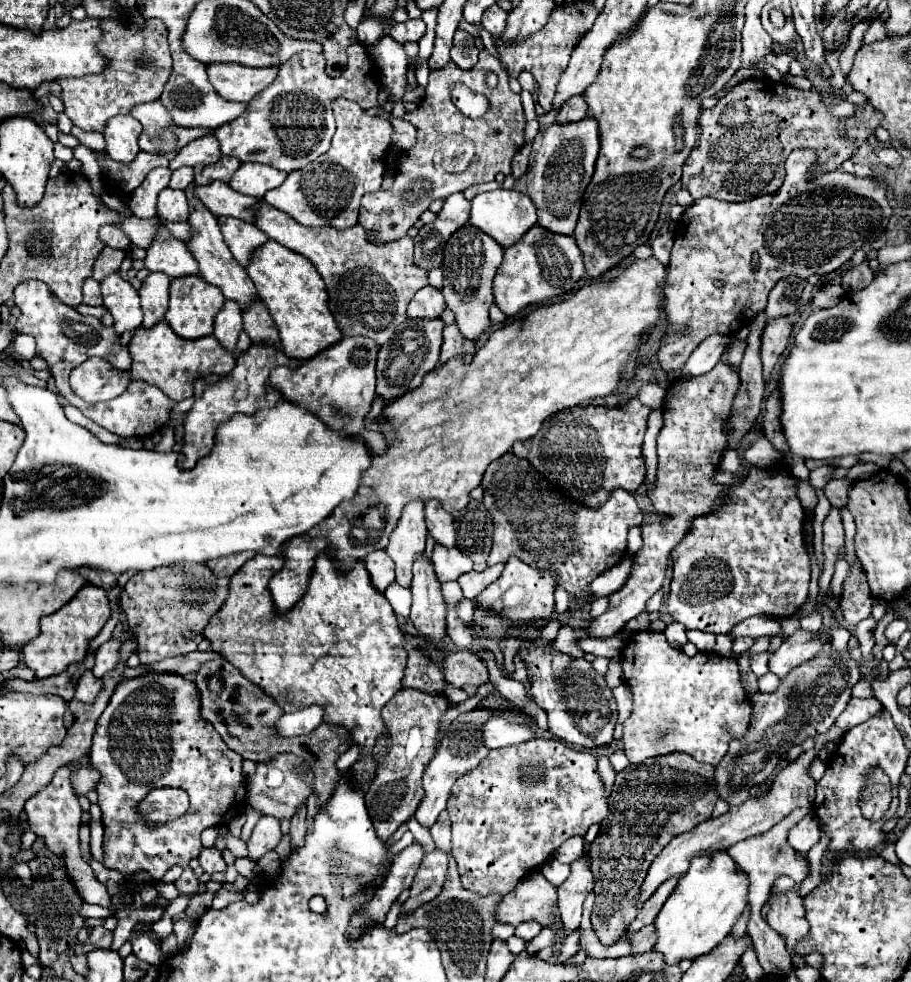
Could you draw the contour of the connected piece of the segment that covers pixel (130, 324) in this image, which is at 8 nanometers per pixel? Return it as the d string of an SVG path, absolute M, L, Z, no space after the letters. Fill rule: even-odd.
M115 272L101 282L101 292L103 292L105 308L115 318L113 328L119 334L123 334L125 330L135 330L141 326L143 312L141 312L141 304L139 304L139 294L127 280L123 280Z

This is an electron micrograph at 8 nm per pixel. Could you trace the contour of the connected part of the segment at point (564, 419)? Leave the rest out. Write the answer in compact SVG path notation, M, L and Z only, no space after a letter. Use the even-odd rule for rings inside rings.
M637 398L625 402L623 406L573 406L567 410L561 410L553 416L549 416L543 424L541 430L529 438L529 440L519 440L513 444L513 454L527 458L545 478L549 478L555 486L563 488L575 502L587 504L591 508L597 508L599 504L605 502L605 496L613 488L625 488L627 492L635 492L643 480L645 480L645 460L641 454L641 444L643 444L643 434L647 428L647 416L651 408L643 406Z

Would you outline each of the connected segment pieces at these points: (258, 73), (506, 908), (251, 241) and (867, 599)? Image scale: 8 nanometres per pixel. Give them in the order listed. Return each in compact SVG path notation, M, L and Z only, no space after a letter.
M213 64L207 66L207 74L219 96L231 102L249 102L277 78L279 66L247 68L241 64Z
M543 874L525 876L513 892L501 898L495 908L495 920L511 926L537 920L541 926L549 926L555 922L555 896L555 886L549 884Z
M219 218L219 228L225 236L225 244L231 248L235 260L247 268L253 252L267 242L267 236L253 224L235 218Z
M859 560L849 562L849 574L843 582L843 596L839 602L845 620L851 624L865 620L867 616L871 616L873 602L875 602L875 598L869 590L867 576L863 572L861 562Z

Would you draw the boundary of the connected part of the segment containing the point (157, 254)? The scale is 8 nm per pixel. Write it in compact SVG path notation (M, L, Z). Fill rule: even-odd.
M159 236L159 240L147 248L145 268L149 272L165 272L169 278L191 276L199 272L197 260L185 242L171 240L171 236Z

